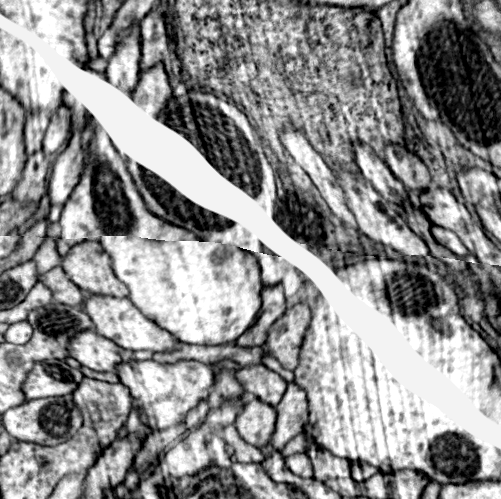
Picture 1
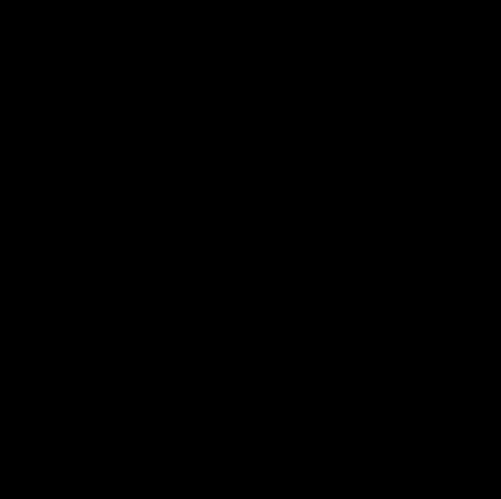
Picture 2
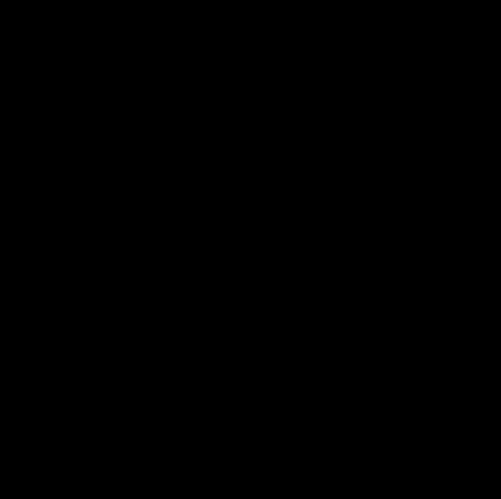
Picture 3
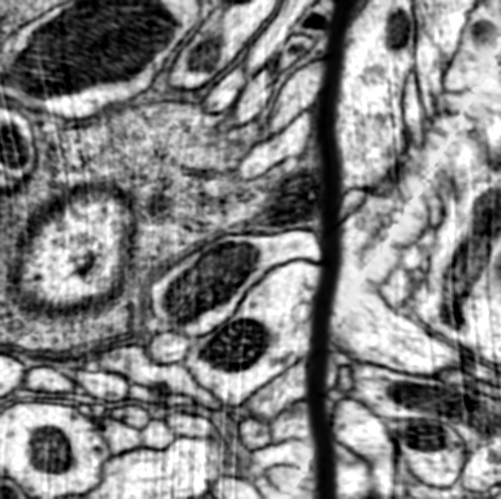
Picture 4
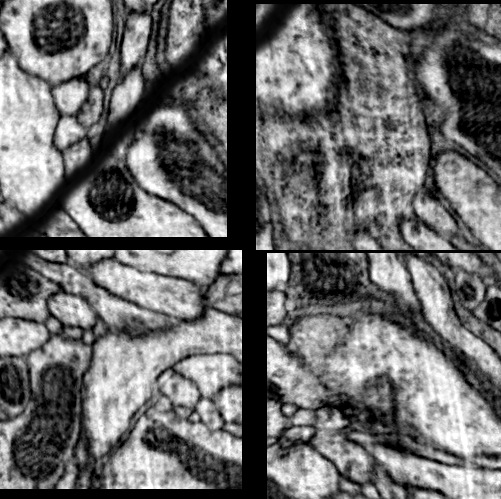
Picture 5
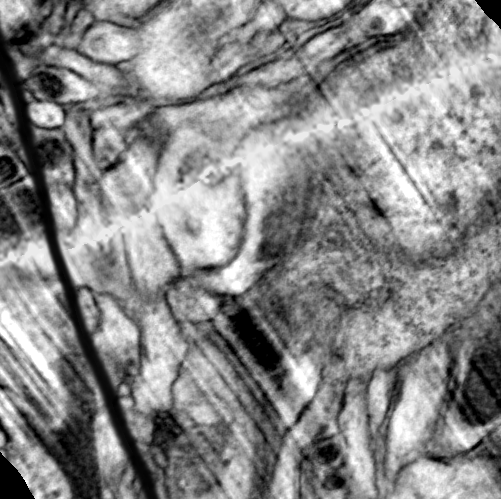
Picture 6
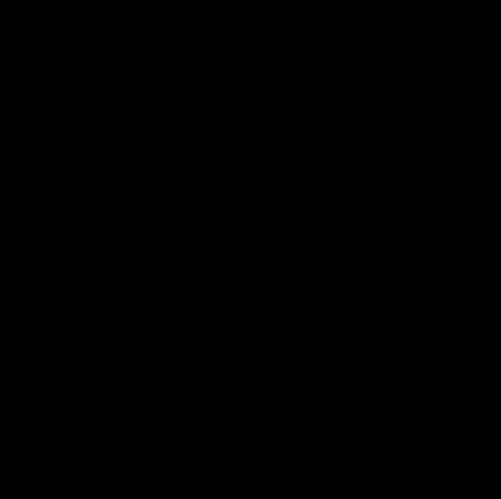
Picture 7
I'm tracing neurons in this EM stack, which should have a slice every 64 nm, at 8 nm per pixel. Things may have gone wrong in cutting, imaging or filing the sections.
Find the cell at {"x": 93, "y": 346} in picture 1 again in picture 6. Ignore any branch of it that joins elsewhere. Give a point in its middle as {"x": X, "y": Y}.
{"x": 59, "y": 203}

